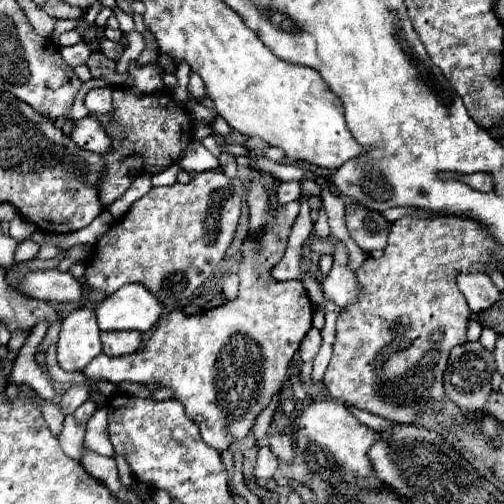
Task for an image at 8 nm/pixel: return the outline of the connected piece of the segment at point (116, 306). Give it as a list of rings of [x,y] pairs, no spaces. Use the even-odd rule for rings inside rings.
[[[124,285],[96,307],[100,331],[148,331],[158,323],[162,305],[142,285]]]

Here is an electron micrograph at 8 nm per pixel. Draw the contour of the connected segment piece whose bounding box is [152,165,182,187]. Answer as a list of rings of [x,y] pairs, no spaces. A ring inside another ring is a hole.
[[[178,165],[168,167],[166,171],[162,171],[162,173],[158,173],[158,175],[152,177],[152,185],[154,185],[154,187],[160,187],[160,185],[172,185],[172,183],[176,183],[178,171],[182,171]]]

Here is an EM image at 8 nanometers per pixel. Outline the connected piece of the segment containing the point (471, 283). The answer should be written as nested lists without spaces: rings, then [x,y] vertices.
[[[460,273],[458,287],[464,293],[470,309],[476,313],[490,309],[500,299],[500,291],[492,283],[492,279],[484,273],[472,273],[472,275]]]

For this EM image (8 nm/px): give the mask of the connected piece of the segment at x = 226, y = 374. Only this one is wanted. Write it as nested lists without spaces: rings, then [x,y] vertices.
[[[252,167],[250,171],[252,171],[248,185],[250,233],[242,243],[238,297],[192,317],[188,317],[182,309],[174,309],[164,319],[160,319],[150,341],[140,351],[124,357],[108,357],[100,353],[84,369],[84,375],[94,381],[108,379],[112,383],[132,381],[144,385],[158,383],[162,387],[170,387],[174,391],[174,399],[178,399],[184,405],[190,419],[194,419],[196,425],[200,427],[202,439],[218,451],[226,451],[232,443],[242,441],[254,427],[254,421],[260,415],[260,411],[270,403],[270,399],[276,393],[284,389],[284,383],[288,379],[286,371],[292,363],[292,357],[300,349],[304,335],[312,327],[312,303],[302,281],[298,279],[276,281],[270,275],[272,267],[278,265],[280,259],[284,257],[290,229],[300,211],[300,201],[280,205],[276,199],[276,185],[280,185],[280,181],[268,171],[260,171],[256,167]]]

